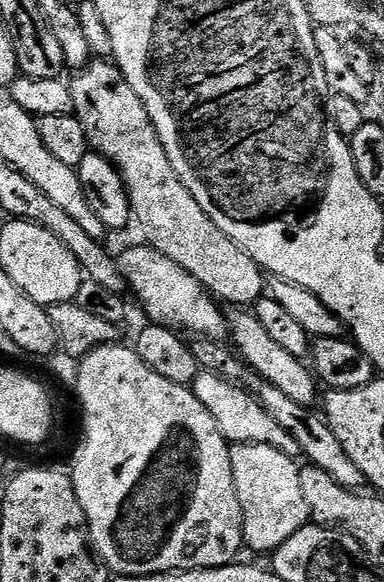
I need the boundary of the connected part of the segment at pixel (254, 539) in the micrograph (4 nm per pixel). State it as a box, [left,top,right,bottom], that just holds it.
[229,442,310,555]

